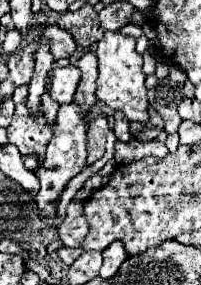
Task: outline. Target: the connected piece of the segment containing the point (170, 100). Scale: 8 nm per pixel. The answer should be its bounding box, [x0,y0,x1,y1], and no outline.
[149,77,183,133]

